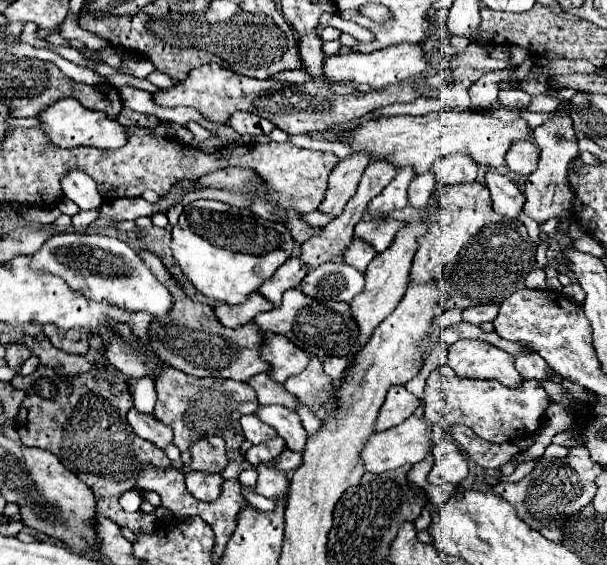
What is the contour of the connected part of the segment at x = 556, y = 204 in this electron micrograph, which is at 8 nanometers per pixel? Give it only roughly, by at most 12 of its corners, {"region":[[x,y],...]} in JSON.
{"region":[[570,107],[534,129],[538,167],[524,213],[542,225],[572,215],[568,165],[578,157]]}

